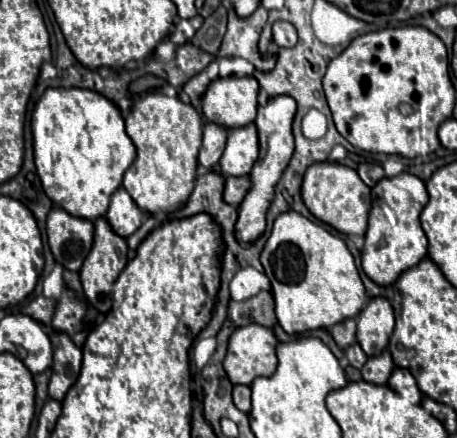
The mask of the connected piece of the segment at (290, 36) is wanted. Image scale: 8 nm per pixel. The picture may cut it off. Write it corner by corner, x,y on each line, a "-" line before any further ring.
276,21
272,25
272,35
274,35
274,43
278,47
294,47
298,41
294,25
288,21

